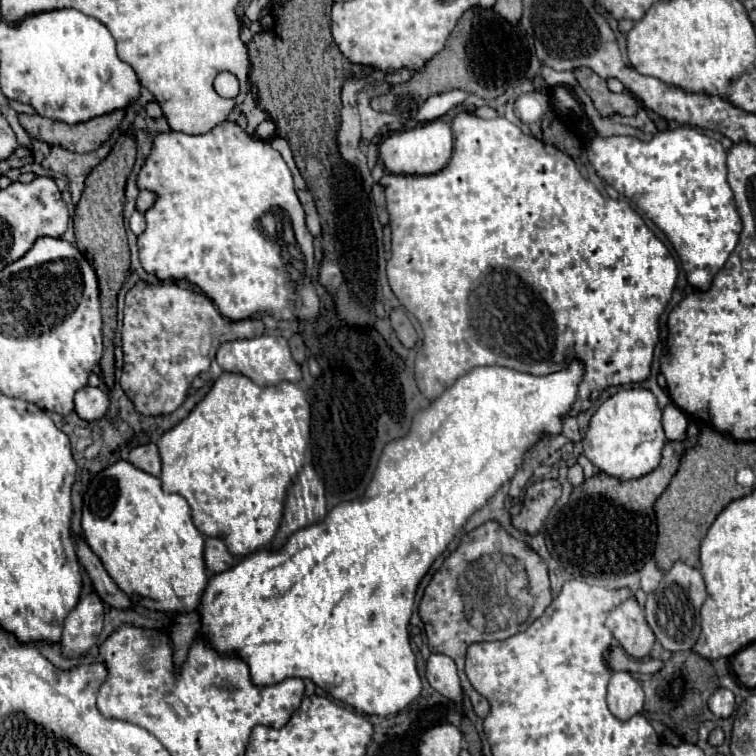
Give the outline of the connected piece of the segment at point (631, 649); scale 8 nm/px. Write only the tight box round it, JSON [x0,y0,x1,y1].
[605,598,655,660]

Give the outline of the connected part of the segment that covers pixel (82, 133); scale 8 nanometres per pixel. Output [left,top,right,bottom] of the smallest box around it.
[19,110,125,154]

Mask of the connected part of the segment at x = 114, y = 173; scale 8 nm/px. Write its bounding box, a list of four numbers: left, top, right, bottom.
[73,136,135,388]

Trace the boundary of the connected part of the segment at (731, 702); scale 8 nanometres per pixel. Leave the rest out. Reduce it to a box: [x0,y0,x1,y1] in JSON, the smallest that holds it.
[709,688,735,718]

